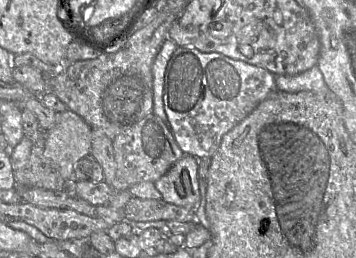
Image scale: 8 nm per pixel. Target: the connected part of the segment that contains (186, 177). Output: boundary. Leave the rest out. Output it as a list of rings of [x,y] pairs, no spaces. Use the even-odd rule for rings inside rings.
[[[184,155],[154,182],[162,200],[196,213],[200,202],[198,164],[194,156]]]

